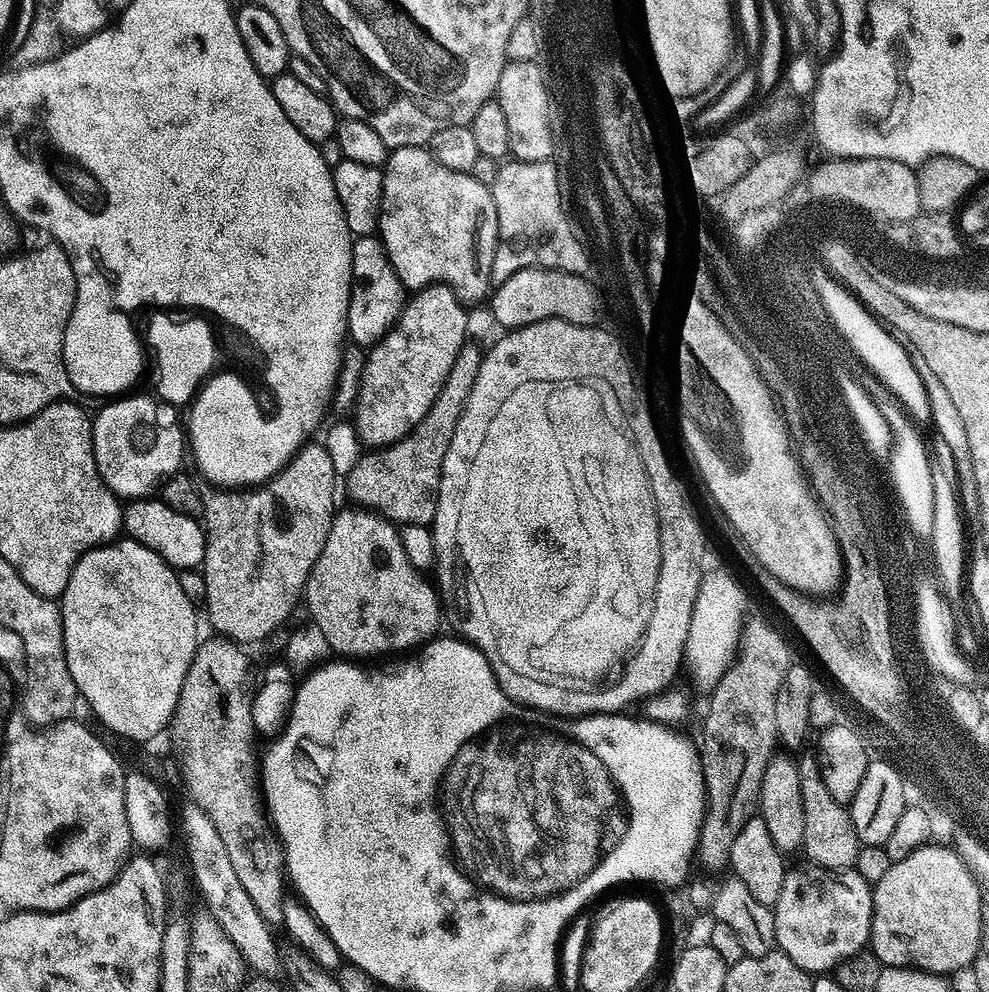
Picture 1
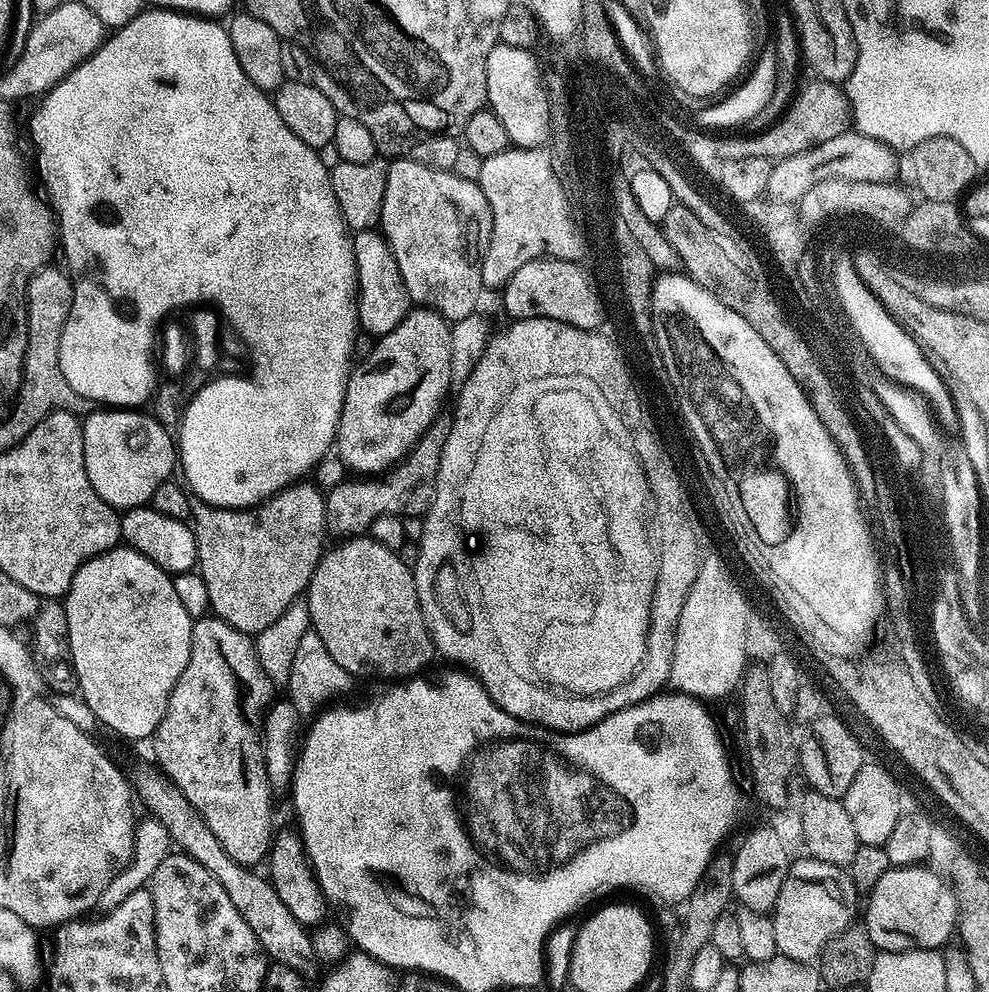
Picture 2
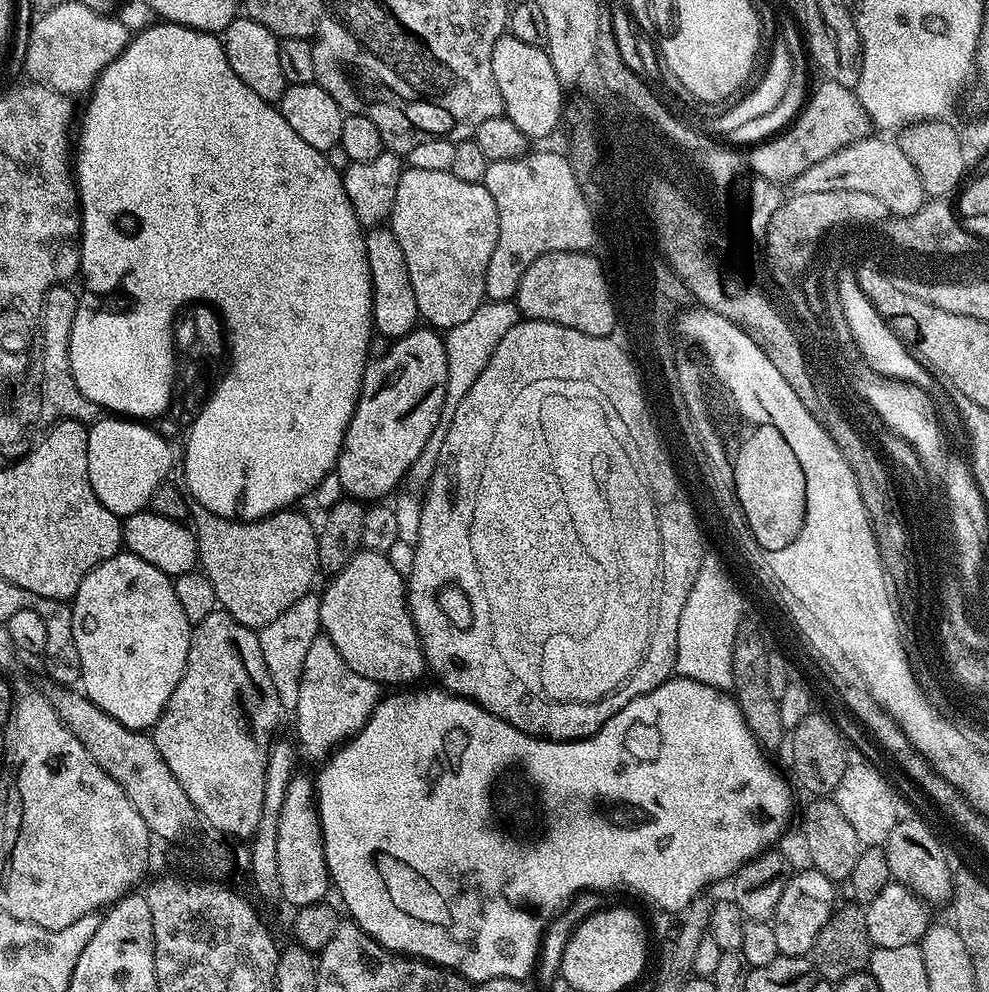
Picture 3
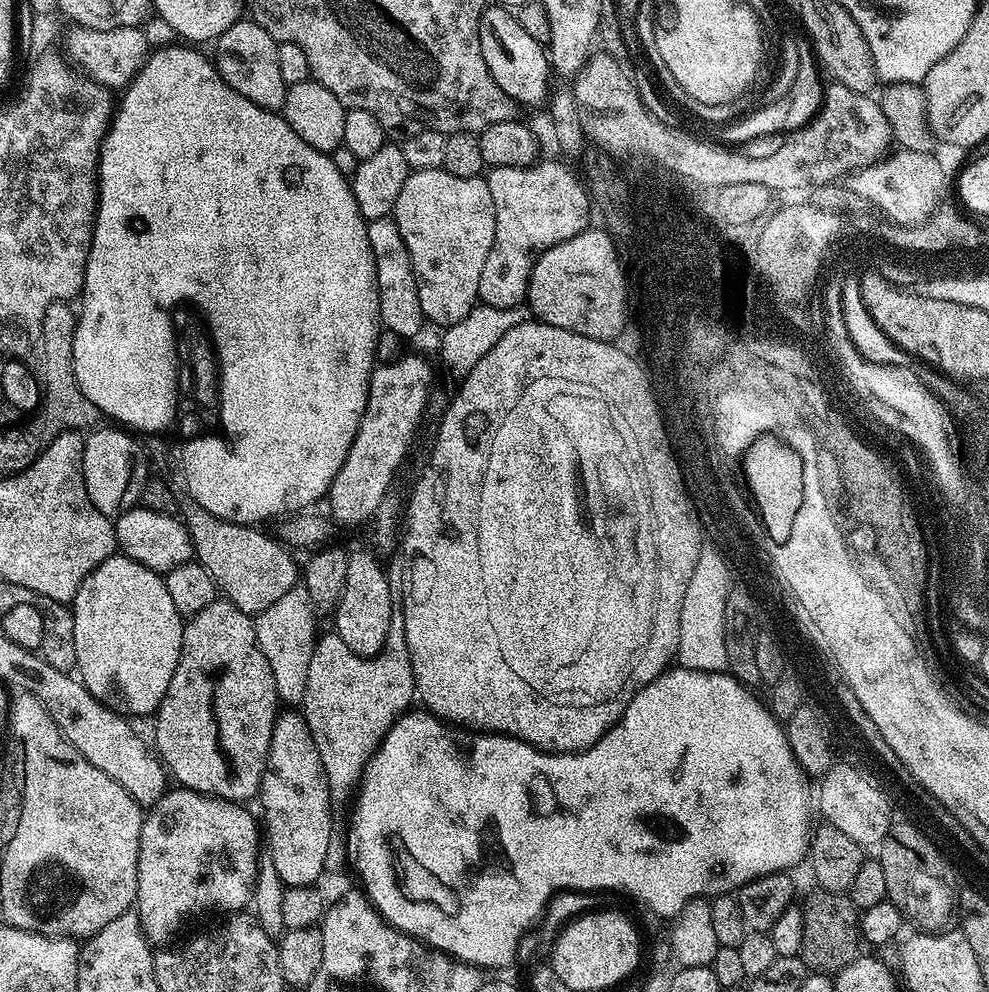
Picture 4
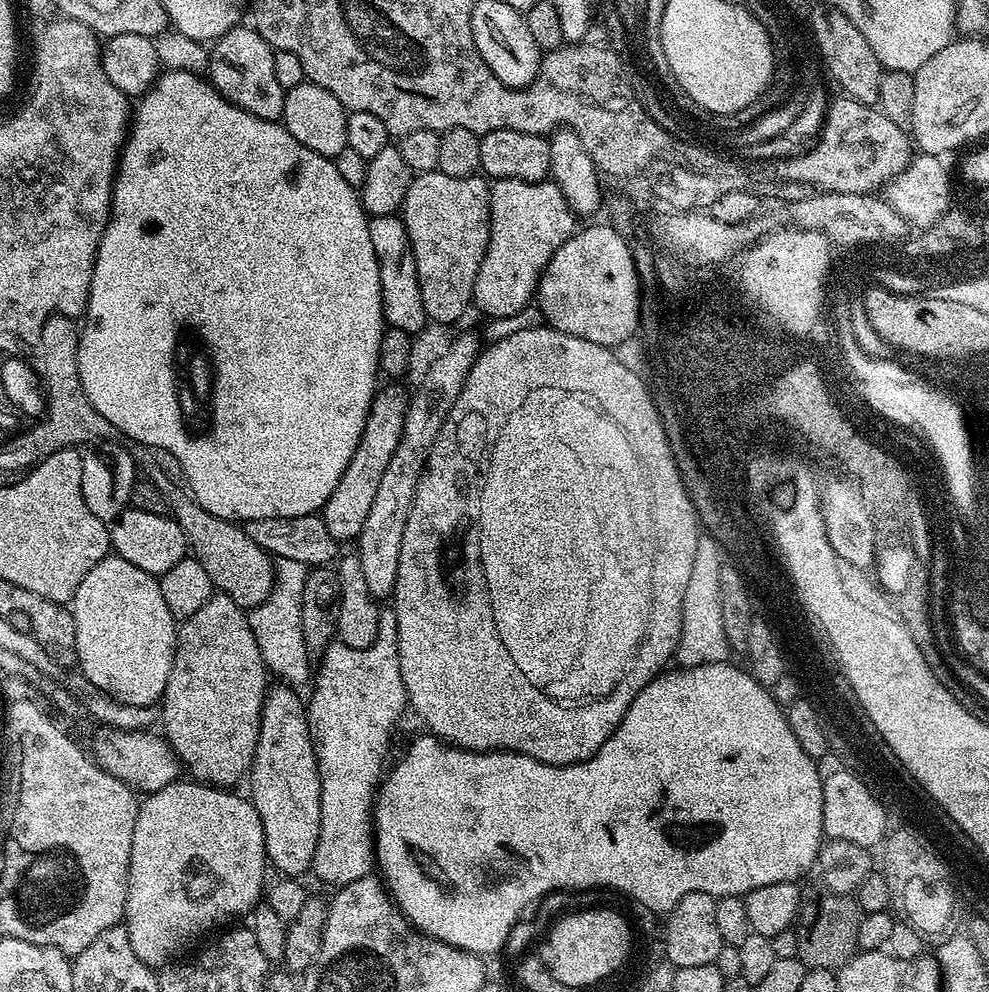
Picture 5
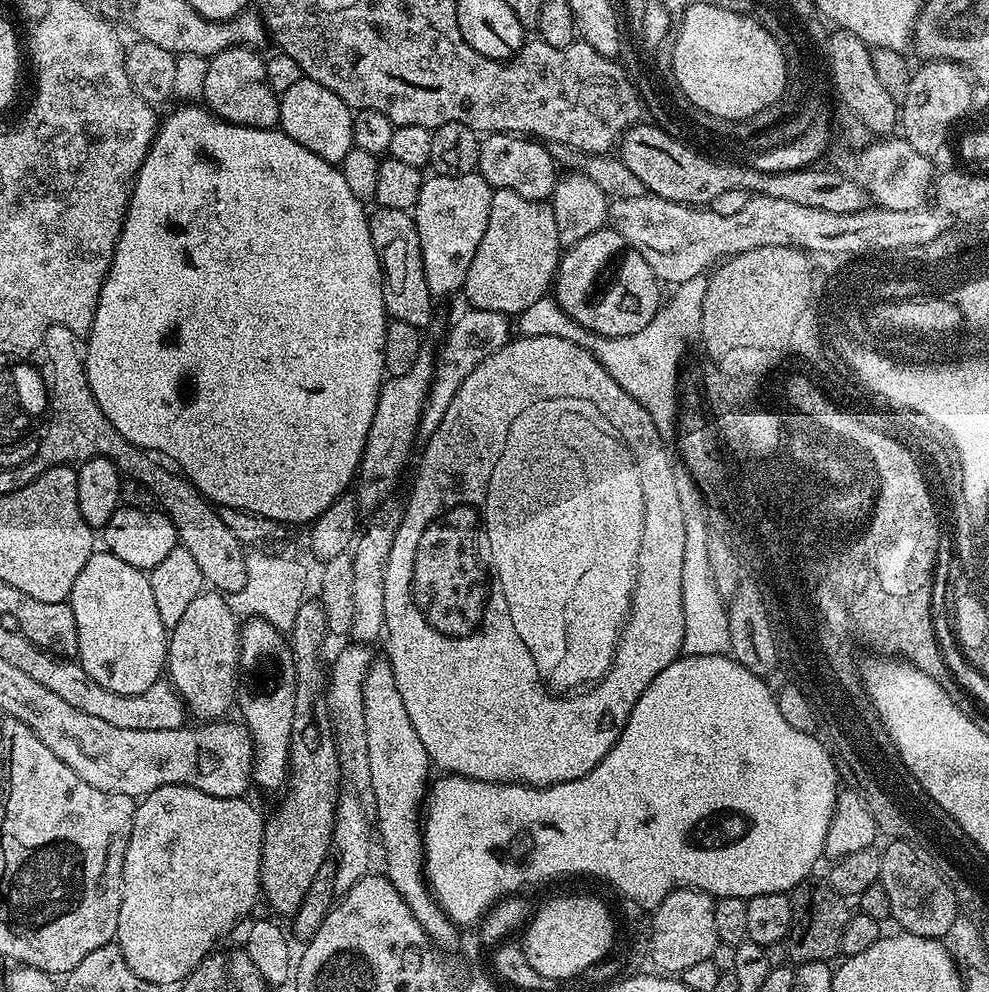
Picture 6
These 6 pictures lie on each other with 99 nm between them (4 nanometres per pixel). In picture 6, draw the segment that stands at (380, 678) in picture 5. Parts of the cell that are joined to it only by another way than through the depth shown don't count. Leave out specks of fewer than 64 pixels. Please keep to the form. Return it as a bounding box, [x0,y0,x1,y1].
[328,643,376,897]

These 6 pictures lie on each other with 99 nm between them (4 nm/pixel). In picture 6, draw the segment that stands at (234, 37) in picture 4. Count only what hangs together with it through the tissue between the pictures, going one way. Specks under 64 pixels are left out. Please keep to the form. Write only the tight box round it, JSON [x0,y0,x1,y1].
[202,46,280,128]

